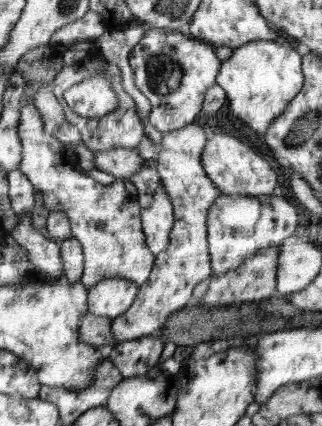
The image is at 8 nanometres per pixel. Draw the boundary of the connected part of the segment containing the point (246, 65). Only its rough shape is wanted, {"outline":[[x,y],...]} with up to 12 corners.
{"outline":[[249,41],[221,62],[231,114],[264,134],[303,87],[303,51]]}

